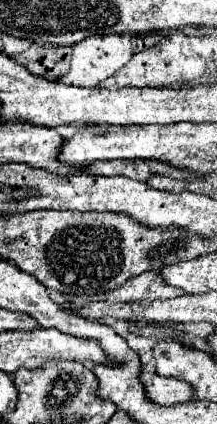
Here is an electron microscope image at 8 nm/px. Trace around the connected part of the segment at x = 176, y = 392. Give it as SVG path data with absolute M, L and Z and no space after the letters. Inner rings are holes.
M141 373L139 381L145 387L145 395L149 401L157 405L175 405L185 403L193 399L193 391L183 381L177 381L173 377L161 377L157 373Z

